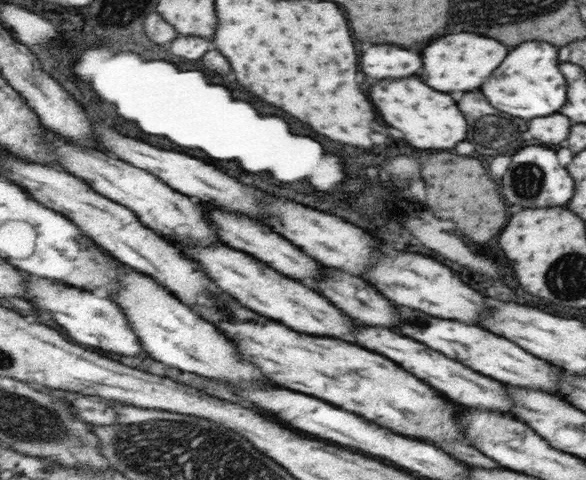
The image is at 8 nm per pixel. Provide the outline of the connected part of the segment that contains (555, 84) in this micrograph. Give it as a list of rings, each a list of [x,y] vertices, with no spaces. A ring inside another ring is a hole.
[[[525,42],[511,50],[511,56],[503,60],[503,68],[487,80],[481,88],[485,100],[511,116],[517,118],[537,118],[537,116],[549,116],[555,110],[559,110],[565,104],[565,80],[557,70],[557,48],[547,42]]]

